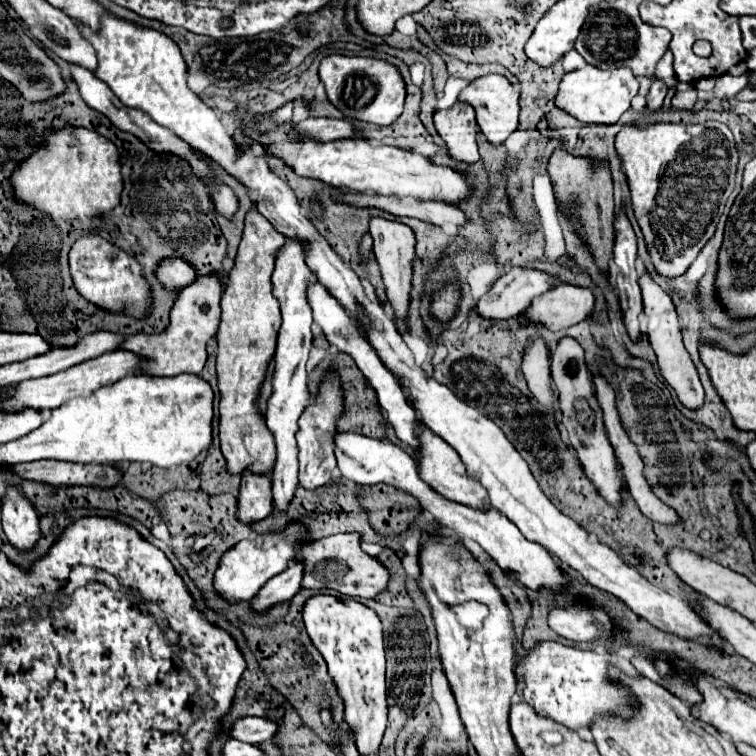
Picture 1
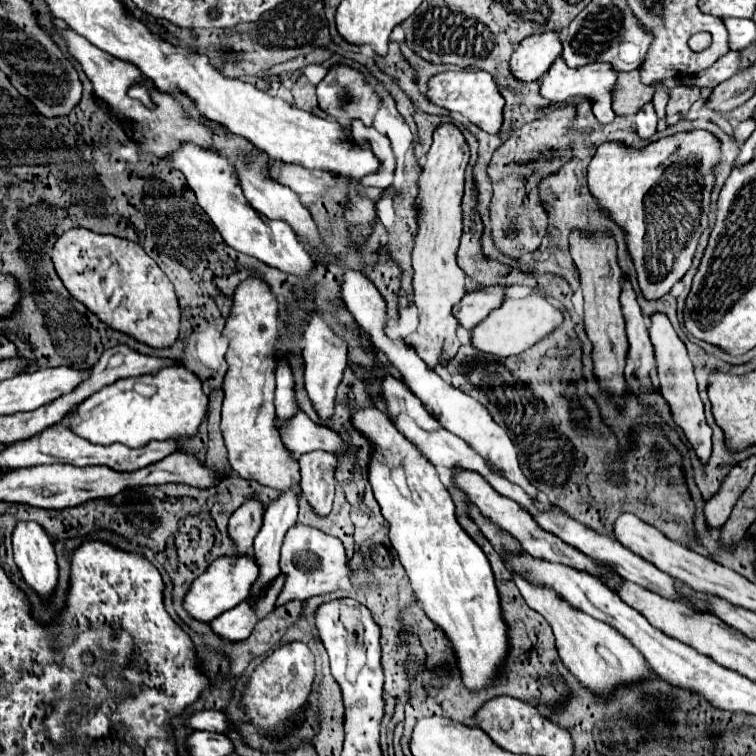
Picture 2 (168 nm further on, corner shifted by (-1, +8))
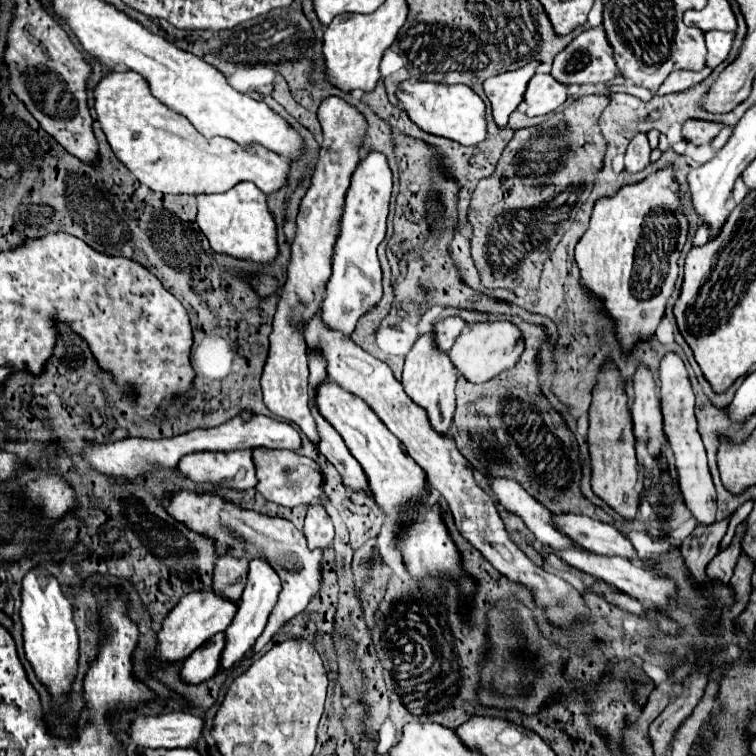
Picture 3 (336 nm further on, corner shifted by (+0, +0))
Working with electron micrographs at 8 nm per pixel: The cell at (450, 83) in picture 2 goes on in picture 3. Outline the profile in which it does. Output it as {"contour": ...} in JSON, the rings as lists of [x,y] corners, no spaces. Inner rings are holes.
{"contour":[[[407,80],[399,86],[397,98],[401,108],[407,110],[411,120],[431,134],[451,138],[463,146],[477,146],[487,138],[485,102],[465,84],[435,84],[435,82],[413,82]]]}

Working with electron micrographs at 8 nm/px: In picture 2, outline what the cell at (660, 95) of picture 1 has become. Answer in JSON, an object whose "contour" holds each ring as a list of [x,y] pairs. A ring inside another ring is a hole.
{"contour":[[[652,102],[644,104],[642,110],[634,116],[634,126],[636,126],[636,134],[642,138],[642,140],[648,140],[654,132],[656,132],[656,114],[654,114],[654,108],[652,108]]]}

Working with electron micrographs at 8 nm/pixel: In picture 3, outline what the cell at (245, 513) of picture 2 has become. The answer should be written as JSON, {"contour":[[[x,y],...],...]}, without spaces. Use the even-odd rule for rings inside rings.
{"contour":[[[231,550],[219,556],[213,574],[213,588],[233,602],[239,602],[241,592],[247,582],[247,556],[233,556]]]}

